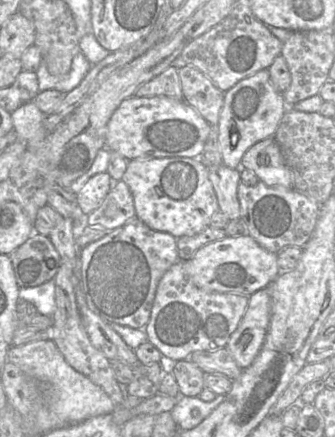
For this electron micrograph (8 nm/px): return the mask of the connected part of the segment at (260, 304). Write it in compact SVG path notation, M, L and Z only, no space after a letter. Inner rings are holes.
M268 288L249 296L248 307L226 349L241 369L249 367L264 343L271 317L271 297Z

